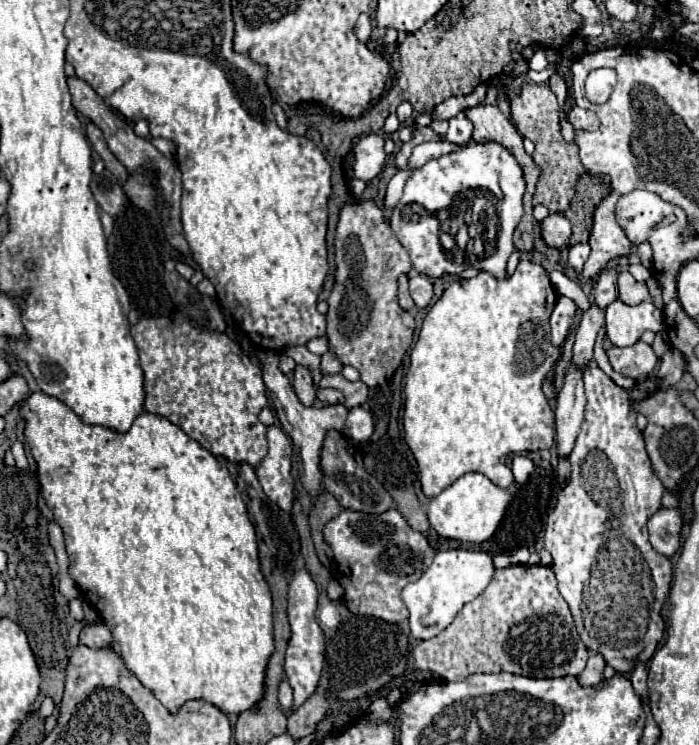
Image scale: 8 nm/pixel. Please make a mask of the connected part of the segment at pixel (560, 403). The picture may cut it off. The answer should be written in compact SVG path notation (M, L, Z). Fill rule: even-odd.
M570 362L562 390L556 398L556 442L558 442L558 456L568 456L574 448L574 440L578 436L580 424L584 420L584 406L586 406L586 394L584 394L584 382L582 382L582 370Z

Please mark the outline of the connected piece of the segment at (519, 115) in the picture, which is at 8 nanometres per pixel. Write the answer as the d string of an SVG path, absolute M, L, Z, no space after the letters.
M526 84L522 86L520 96L514 96L510 100L510 108L516 130L524 138L530 138L536 144L536 152L532 158L536 166L542 170L542 174L538 178L538 186L536 186L538 194L534 194L534 204L544 204L546 208L550 208L551 213L564 212L566 208L569 208L570 200L574 198L574 188L578 178L586 170L580 162L578 146L574 142L566 144L560 134L558 104L556 104L554 92L544 84Z

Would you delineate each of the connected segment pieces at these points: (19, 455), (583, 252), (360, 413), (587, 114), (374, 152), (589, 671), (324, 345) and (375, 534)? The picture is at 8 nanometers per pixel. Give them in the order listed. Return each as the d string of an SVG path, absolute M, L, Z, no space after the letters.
M14 442L14 444L12 444L12 454L14 454L16 466L18 466L20 470L26 470L28 462L26 462L26 452L24 452L24 444L22 444L22 442Z
M584 242L584 244L580 244L580 246L572 246L572 248L570 248L570 254L568 254L570 266L572 266L576 272L580 272L582 266L584 266L584 262L586 262L586 258L588 258L588 254L590 254L590 244L588 244L588 242Z
M354 406L348 414L342 434L354 442L366 442L372 436L372 432L374 432L374 420L370 412L366 412L362 406Z
M574 106L573 115L568 115L569 122L576 129L583 130L594 130L596 126L598 126L598 118L596 118L596 114L594 112L590 112L590 110L582 109L578 106Z
M370 134L364 136L356 146L354 146L354 176L360 180L372 180L376 178L386 162L386 154L384 154L384 138Z
M590 654L588 666L578 676L578 682L582 682L582 686L598 686L604 680L604 676L602 676L604 666L606 666L606 662L604 662L604 658L600 654Z
M325 336L320 338L313 338L308 341L306 347L310 350L310 352L322 356L324 353L328 351L328 341Z
M390 508L378 516L342 510L326 524L324 540L332 546L338 570L342 572L342 602L350 612L358 616L382 618L394 624L408 618L408 610L400 600L400 592L406 584L416 582L426 572L434 558L434 548L428 544L424 534L412 530L408 522L404 522L396 508Z

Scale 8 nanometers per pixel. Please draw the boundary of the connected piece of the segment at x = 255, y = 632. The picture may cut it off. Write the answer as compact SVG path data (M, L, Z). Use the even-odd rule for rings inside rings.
M36 392L28 396L22 408L22 416L26 418L24 436L38 464L42 496L64 532L66 554L70 558L68 574L76 582L82 598L112 630L126 668L168 708L170 714L176 714L190 700L212 704L220 708L224 714L242 714L242 710L250 710L250 706L254 706L254 702L262 698L262 674L266 674L266 662L270 662L270 654L274 654L272 594L266 586L266 578L262 578L254 524L250 522L246 504L240 492L236 490L230 472L224 466L220 466L220 462L206 448L202 448L178 426L174 426L170 420L158 414L140 414L126 434L118 434L102 426L84 424L64 402L44 392Z

